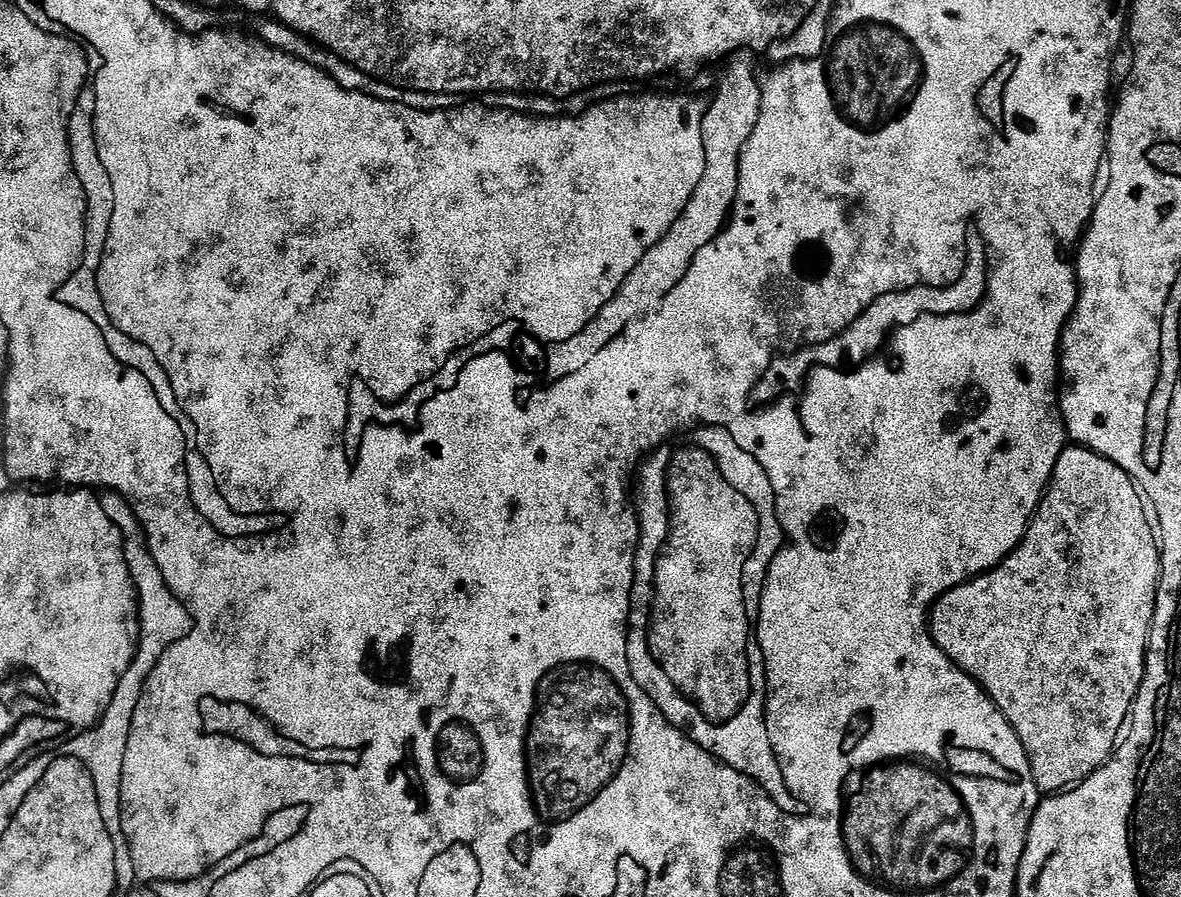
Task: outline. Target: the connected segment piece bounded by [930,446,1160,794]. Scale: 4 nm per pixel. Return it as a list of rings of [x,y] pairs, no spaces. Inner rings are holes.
[[[1065,447],[1052,471],[1048,489],[1036,507],[1036,514],[1024,531],[1022,542],[989,572],[981,572],[973,580],[965,580],[939,597],[930,608],[930,634],[934,642],[952,659],[953,665],[976,681],[984,693],[1010,722],[1028,755],[1032,777],[1042,794],[1059,794],[1074,788],[1085,777],[1109,763],[1123,728],[1130,716],[1132,704],[1144,677],[1144,659],[1148,653],[1148,636],[1156,613],[1156,590],[1160,587],[1160,549],[1146,501],[1135,482],[1114,462],[1088,448]]]

